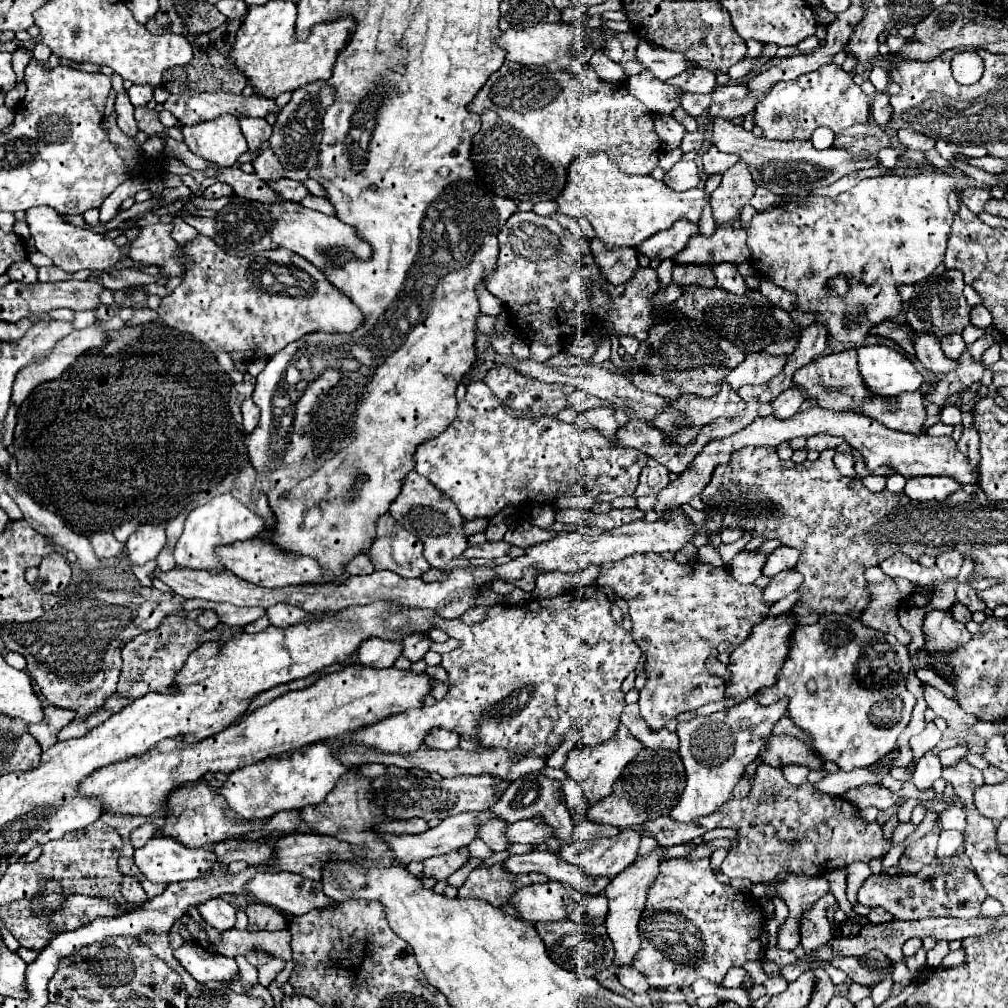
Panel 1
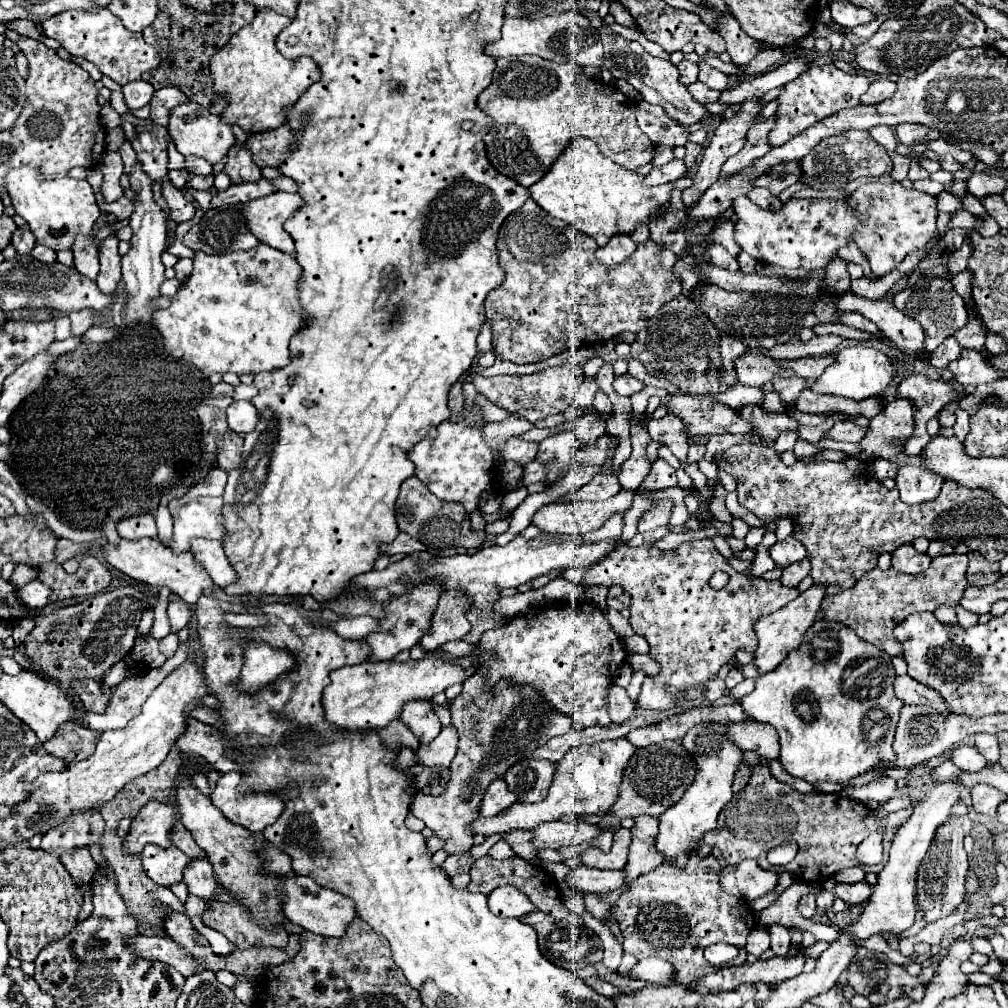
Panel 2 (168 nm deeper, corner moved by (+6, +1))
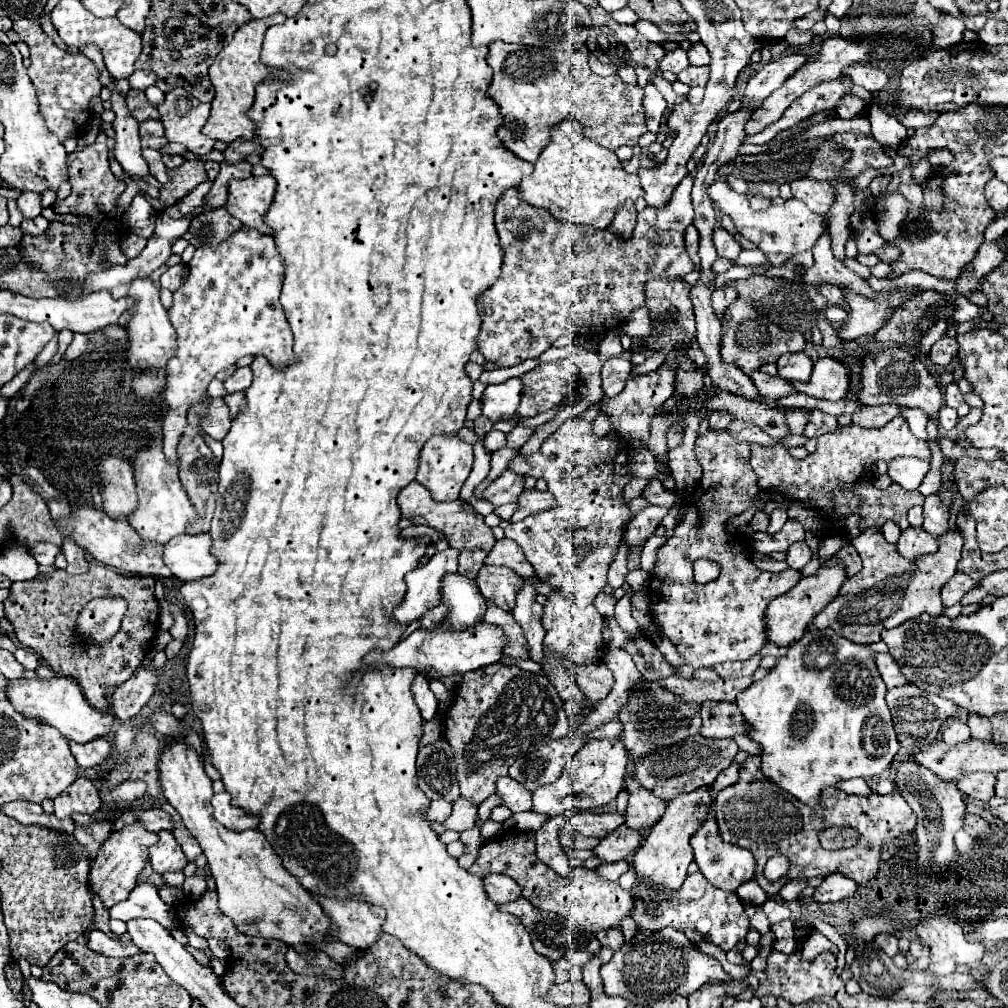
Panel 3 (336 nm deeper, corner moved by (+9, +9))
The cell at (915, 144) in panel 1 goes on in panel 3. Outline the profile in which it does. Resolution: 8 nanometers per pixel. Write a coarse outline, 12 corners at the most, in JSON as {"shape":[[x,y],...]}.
{"shape":[[906,112],[900,122],[906,128],[930,126],[934,112]]}

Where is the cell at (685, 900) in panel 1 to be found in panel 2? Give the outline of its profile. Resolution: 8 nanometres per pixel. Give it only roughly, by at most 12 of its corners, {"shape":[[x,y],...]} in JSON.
{"shape":[[721,862],[661,864],[613,912],[625,952],[669,960],[679,982],[703,952],[743,954],[755,916],[721,890]]}

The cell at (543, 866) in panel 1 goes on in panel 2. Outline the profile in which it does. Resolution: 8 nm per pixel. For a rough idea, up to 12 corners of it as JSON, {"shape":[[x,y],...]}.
{"shape":[[579,866],[567,882],[583,892],[611,892],[625,872]]}

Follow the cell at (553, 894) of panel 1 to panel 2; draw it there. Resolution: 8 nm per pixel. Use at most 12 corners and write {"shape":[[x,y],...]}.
{"shape":[[515,886],[489,894],[489,910],[501,918],[521,918],[535,910]]}

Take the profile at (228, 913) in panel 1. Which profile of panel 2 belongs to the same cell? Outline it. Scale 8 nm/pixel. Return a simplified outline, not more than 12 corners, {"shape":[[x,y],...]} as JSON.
{"shape":[[193,858],[183,872],[189,894],[213,898],[213,866]]}

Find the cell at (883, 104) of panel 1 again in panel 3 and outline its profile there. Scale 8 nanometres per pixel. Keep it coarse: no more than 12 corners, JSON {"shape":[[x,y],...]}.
{"shape":[[870,66],[846,68],[858,86],[876,94],[888,76]]}

